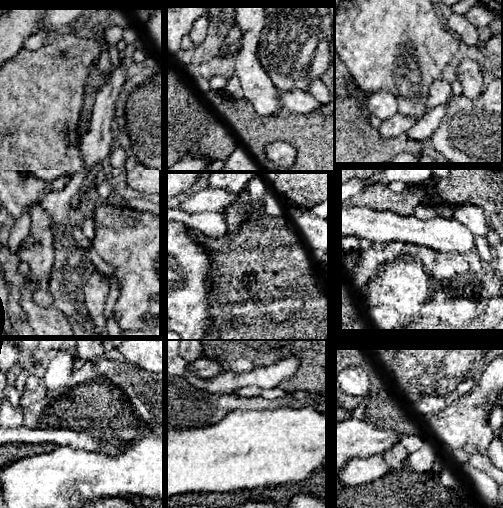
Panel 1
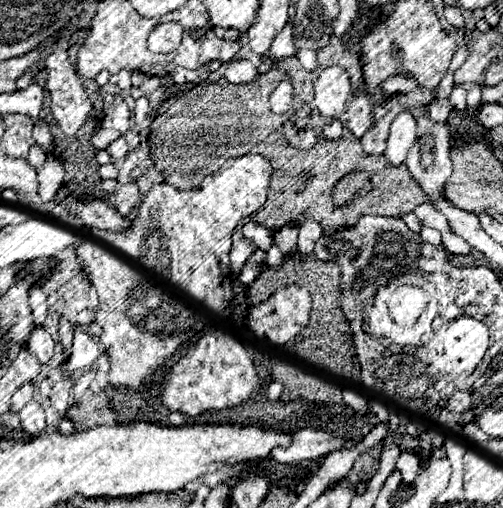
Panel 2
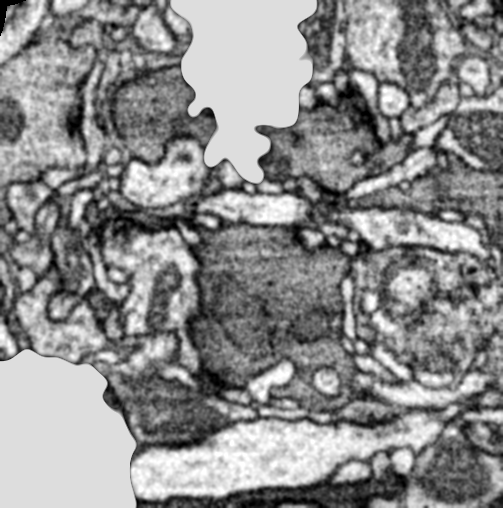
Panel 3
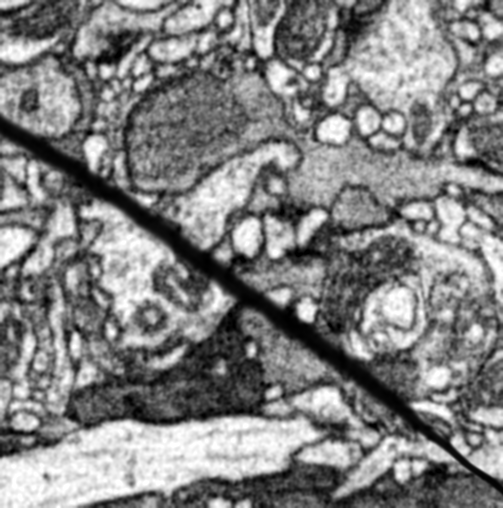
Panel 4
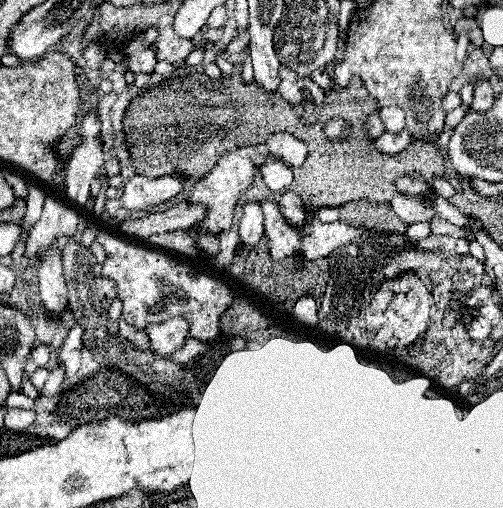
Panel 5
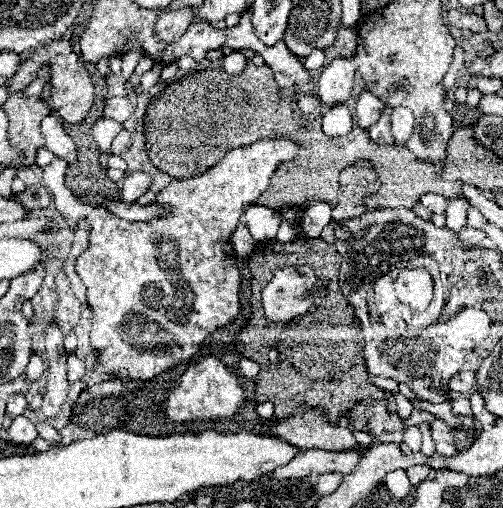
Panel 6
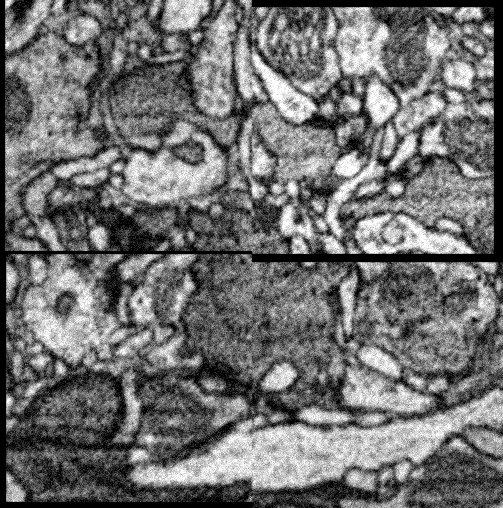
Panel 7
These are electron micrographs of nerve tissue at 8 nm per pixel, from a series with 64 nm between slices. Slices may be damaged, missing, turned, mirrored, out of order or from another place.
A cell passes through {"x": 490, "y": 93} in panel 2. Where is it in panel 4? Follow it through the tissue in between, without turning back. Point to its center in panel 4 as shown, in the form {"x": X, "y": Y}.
{"x": 471, "y": 89}

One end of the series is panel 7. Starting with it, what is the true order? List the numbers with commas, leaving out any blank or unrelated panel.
7, 3, 1, 5, 4, 6, 2

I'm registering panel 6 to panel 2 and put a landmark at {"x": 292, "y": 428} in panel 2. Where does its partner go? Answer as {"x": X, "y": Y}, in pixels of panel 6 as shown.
{"x": 285, "y": 445}

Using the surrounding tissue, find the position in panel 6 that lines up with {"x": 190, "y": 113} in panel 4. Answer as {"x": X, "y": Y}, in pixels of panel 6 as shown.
{"x": 197, "y": 104}

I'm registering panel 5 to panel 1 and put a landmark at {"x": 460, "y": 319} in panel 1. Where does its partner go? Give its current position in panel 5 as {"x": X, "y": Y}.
{"x": 458, "y": 336}

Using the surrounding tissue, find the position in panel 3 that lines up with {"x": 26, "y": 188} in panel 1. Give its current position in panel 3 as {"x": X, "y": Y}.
{"x": 28, "y": 198}

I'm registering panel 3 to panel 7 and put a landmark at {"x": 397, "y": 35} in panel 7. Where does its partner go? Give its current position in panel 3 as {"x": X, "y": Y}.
{"x": 407, "y": 28}

